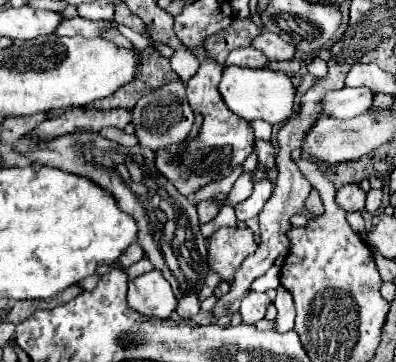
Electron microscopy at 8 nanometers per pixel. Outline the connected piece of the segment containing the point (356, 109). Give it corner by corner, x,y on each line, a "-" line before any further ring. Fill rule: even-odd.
342,88
330,92
322,104
324,112
336,118
354,118
366,112
374,102
374,92
368,88

